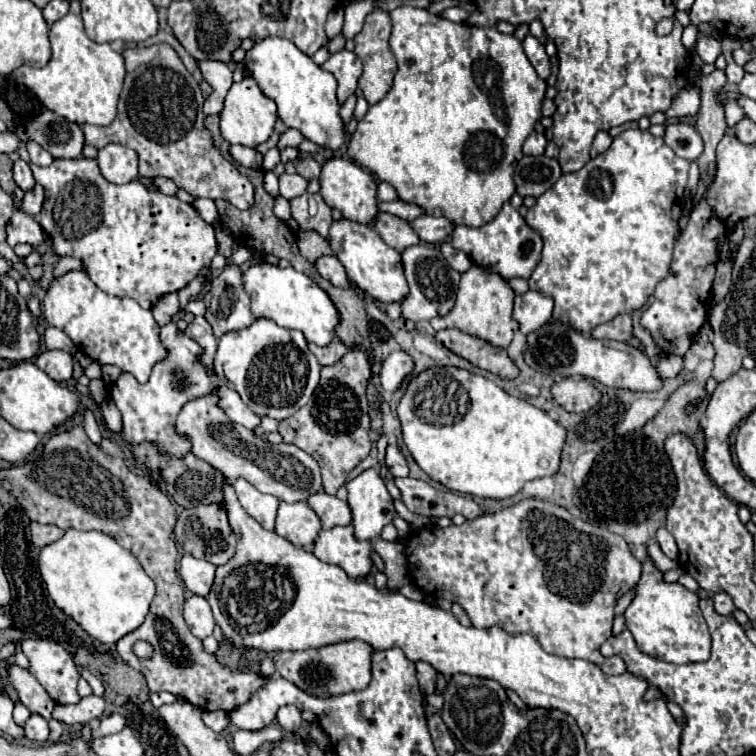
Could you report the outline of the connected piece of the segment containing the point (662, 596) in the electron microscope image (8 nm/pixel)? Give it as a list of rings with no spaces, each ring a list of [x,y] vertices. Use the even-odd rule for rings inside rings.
[[[633,544],[629,546],[635,558],[643,562],[643,576],[635,586],[637,594],[629,604],[629,608],[625,610],[627,628],[631,630],[639,648],[649,656],[655,656],[663,662],[673,662],[673,664],[707,660],[711,650],[711,636],[699,610],[699,596],[695,592],[689,592],[677,582],[665,584],[661,580],[661,572],[655,570],[651,560],[647,558],[645,546],[633,546]]]

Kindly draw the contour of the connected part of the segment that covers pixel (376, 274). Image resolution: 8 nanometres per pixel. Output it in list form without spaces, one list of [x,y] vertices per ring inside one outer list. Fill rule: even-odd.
[[[345,218],[339,222],[333,222],[331,248],[341,260],[341,264],[345,266],[349,280],[355,282],[357,288],[371,294],[375,300],[383,304],[391,304],[391,302],[401,304],[407,298],[409,286],[405,280],[405,272],[403,272],[401,252],[395,248],[389,248],[373,228],[345,220]]]

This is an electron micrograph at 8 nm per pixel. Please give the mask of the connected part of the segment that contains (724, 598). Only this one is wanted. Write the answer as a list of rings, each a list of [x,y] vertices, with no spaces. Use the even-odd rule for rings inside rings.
[[[725,592],[715,594],[715,596],[713,596],[713,604],[715,604],[715,612],[717,612],[717,614],[723,614],[723,616],[727,616],[727,614],[731,614],[731,612],[735,610],[733,600],[731,600]]]

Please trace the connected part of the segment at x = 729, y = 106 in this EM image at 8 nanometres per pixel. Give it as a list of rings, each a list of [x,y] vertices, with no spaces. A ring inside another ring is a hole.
[[[727,98],[725,100],[725,116],[727,116],[727,124],[729,126],[735,126],[745,116],[737,98]]]

